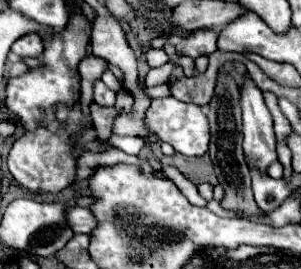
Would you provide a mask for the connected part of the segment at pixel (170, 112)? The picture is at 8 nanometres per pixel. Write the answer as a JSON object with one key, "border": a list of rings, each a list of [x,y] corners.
{"border":[[[175,97],[153,99],[145,117],[143,117],[143,123],[161,141],[169,143],[177,153],[183,153],[189,157],[201,157],[203,153],[207,153],[209,123],[205,117],[205,109],[199,105],[183,103],[183,101],[177,101]]]}

